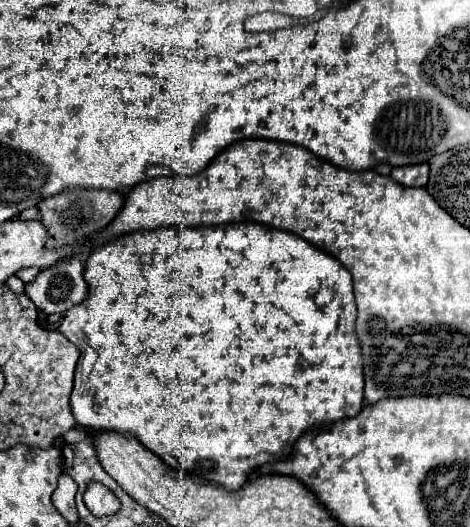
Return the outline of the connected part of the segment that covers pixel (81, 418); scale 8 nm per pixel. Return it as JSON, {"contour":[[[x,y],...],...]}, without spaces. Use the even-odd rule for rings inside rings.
{"contour":[[[253,221],[209,227],[177,225],[159,227],[153,231],[135,231],[121,235],[105,245],[99,245],[89,255],[83,277],[89,285],[89,295],[65,313],[59,327],[59,331],[75,343],[81,352],[71,393],[71,413],[79,425],[133,435],[143,447],[161,457],[173,469],[199,475],[207,481],[215,481],[225,489],[235,491],[247,483],[247,477],[253,469],[265,463],[289,461],[295,441],[299,441],[299,437],[311,427],[355,417],[363,407],[363,361],[355,335],[357,307],[353,301],[351,273],[335,257],[295,233],[287,233]],[[321,287],[331,287],[335,293],[333,301],[323,309],[315,307],[313,303],[313,295]]]}

